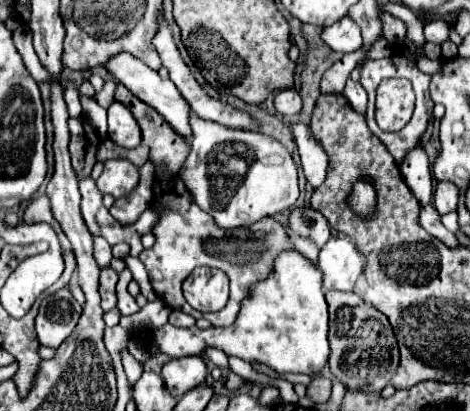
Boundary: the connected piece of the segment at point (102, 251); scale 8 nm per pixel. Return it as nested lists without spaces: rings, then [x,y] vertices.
[[[95,235],[95,237],[93,237],[93,243],[95,243],[95,259],[97,259],[99,267],[109,265],[109,261],[113,259],[113,255],[111,255],[111,245],[109,245],[105,239],[101,239],[101,235]]]

